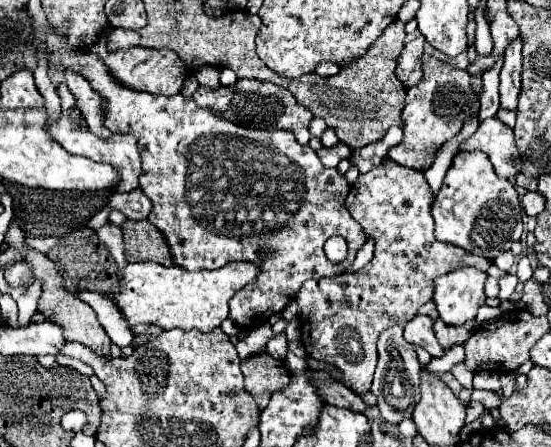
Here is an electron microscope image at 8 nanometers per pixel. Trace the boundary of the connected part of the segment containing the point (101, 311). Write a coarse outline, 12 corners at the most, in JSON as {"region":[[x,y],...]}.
{"region":[[79,291],[111,341],[127,347],[133,333],[113,299]]}

